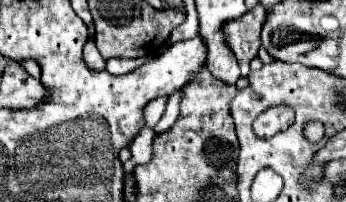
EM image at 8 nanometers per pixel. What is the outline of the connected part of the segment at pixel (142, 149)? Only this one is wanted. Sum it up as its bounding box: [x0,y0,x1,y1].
[124,128,155,176]

